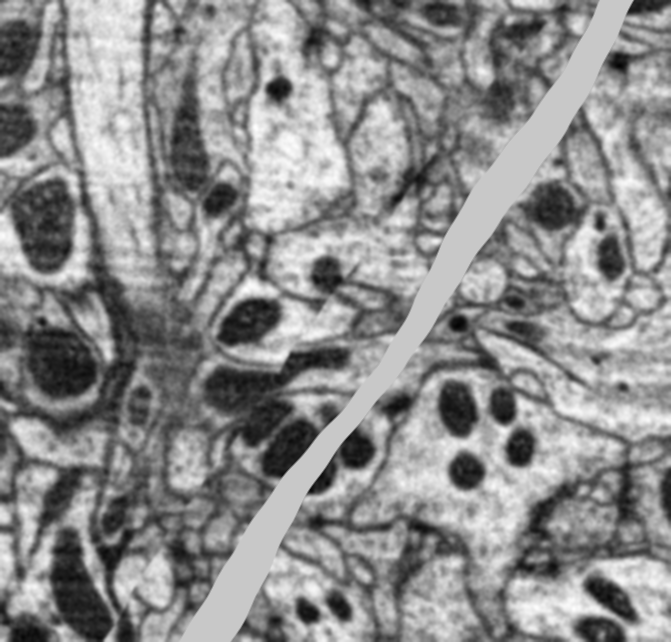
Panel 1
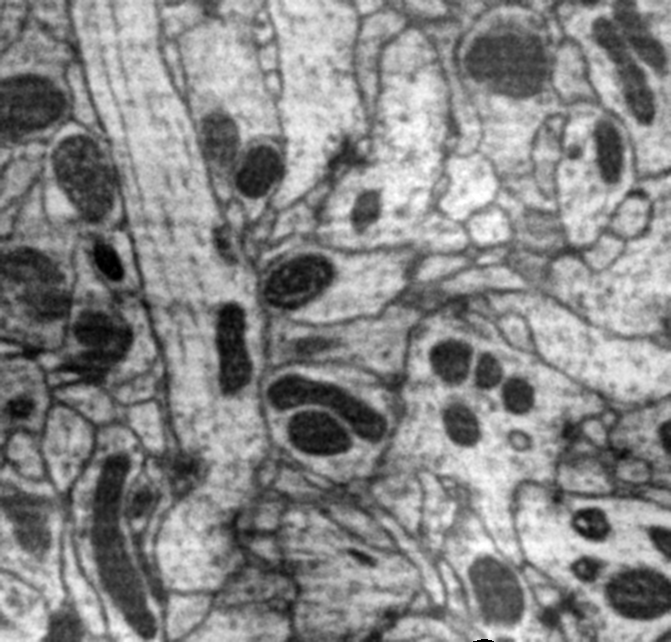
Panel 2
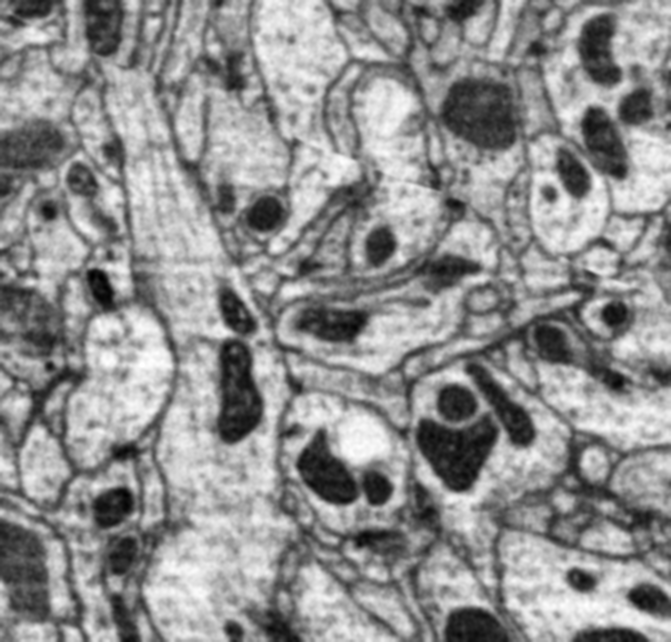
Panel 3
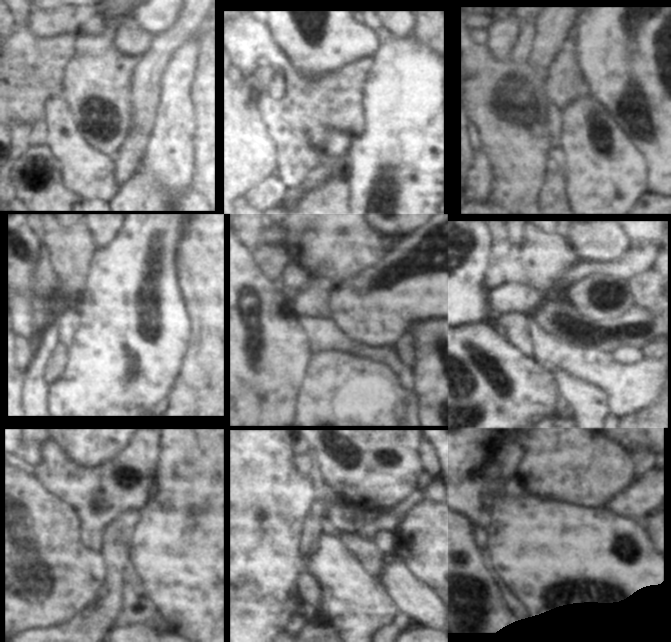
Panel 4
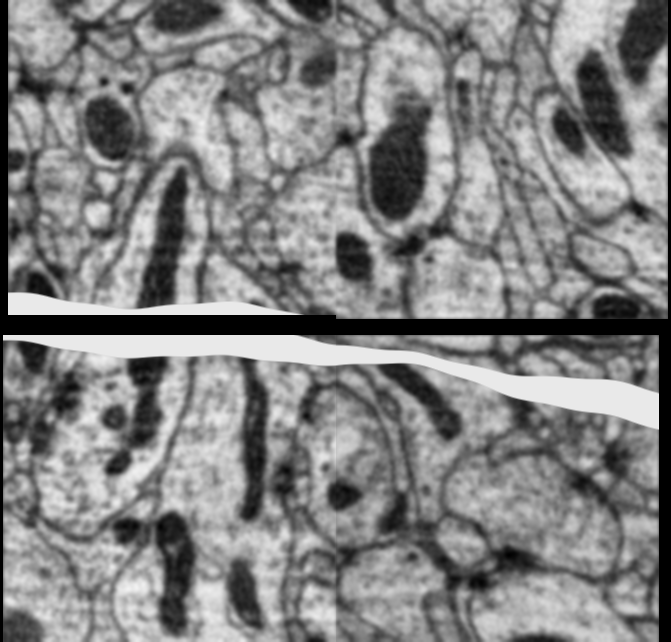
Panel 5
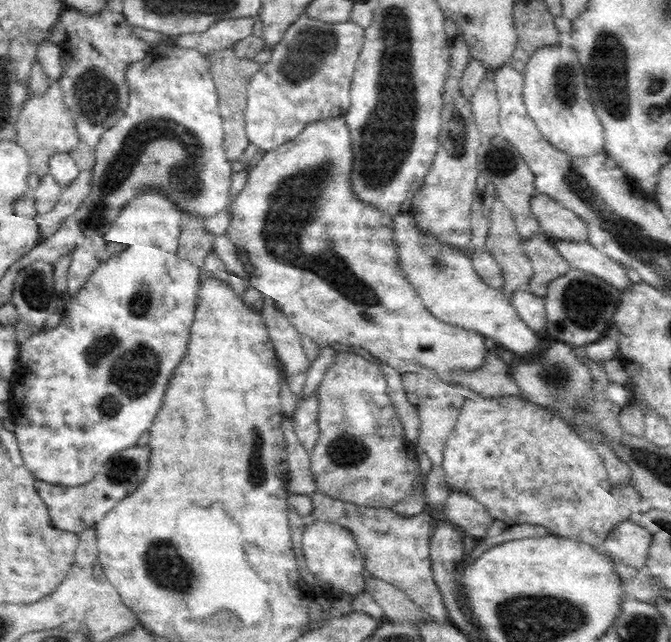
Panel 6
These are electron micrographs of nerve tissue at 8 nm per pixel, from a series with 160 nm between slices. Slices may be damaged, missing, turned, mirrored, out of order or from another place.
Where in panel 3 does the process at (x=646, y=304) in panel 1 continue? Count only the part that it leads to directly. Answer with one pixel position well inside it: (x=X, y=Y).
(x=600, y=263)

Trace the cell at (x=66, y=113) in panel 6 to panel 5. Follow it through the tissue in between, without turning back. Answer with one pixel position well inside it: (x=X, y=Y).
(x=61, y=180)

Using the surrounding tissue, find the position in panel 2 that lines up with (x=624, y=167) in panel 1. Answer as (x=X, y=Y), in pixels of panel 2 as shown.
(x=618, y=95)

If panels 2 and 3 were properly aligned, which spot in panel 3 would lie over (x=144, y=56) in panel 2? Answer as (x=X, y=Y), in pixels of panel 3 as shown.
(x=157, y=102)

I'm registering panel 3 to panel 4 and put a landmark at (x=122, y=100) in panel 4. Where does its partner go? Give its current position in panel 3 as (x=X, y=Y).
(x=136, y=134)

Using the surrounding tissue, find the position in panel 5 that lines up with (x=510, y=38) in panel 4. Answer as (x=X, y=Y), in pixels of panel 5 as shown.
(x=482, y=51)

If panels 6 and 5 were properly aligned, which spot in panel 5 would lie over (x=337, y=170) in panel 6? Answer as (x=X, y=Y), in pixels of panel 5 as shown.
(x=360, y=190)

